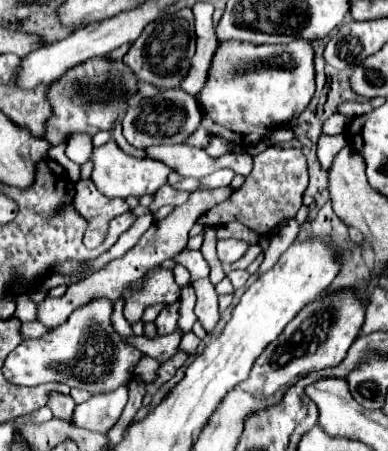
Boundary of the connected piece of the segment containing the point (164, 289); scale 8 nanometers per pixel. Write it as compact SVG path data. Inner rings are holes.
M156 267L148 273L148 279L144 281L142 291L132 295L130 301L124 305L124 317L134 323L142 319L142 313L146 307L164 303L170 305L180 297L180 287L174 281L174 273L164 267Z

